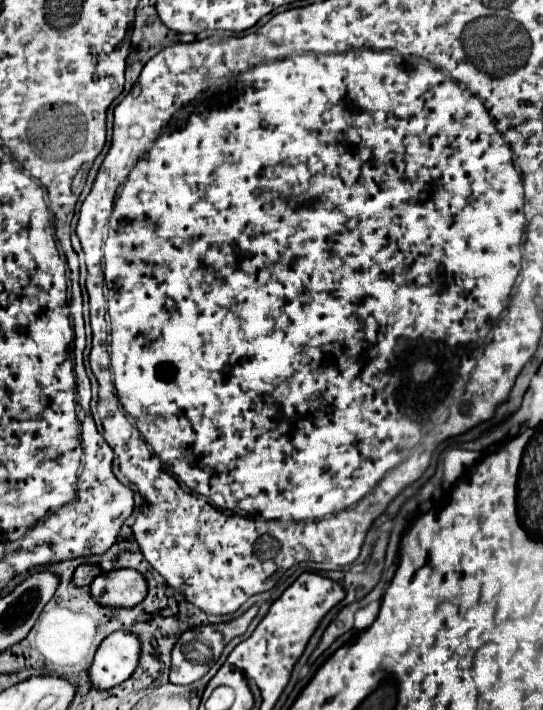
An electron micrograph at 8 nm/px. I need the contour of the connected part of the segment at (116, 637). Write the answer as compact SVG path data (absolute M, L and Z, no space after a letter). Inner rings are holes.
M113 632L97 648L87 678L95 690L109 690L133 674L137 660L137 636L131 632Z

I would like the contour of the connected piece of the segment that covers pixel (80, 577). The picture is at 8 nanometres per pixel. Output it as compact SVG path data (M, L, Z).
M81 564L75 574L73 574L73 586L89 586L91 580L99 574L101 570L97 566L91 566L91 564Z

